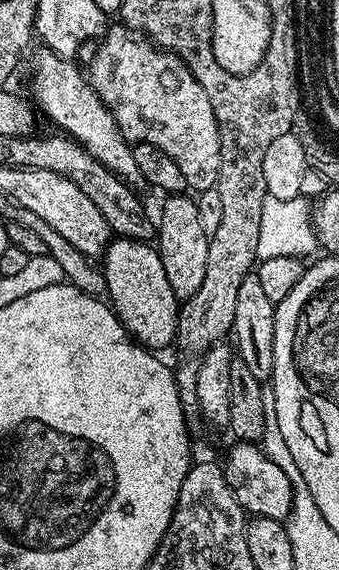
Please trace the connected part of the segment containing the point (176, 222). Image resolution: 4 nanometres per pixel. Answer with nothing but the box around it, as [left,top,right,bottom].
[158,195,210,302]

